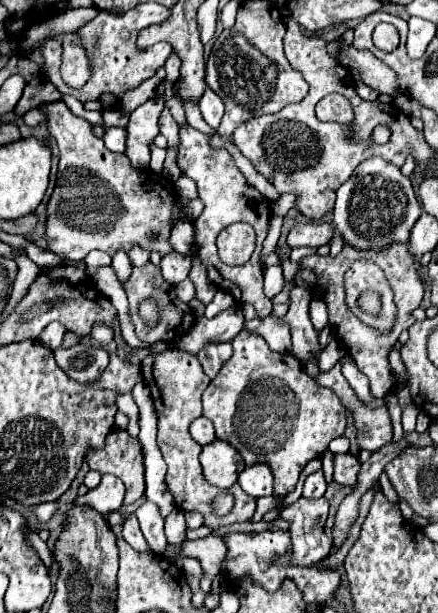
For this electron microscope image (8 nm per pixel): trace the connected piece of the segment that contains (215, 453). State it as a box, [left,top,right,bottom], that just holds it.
[201,439,245,489]

